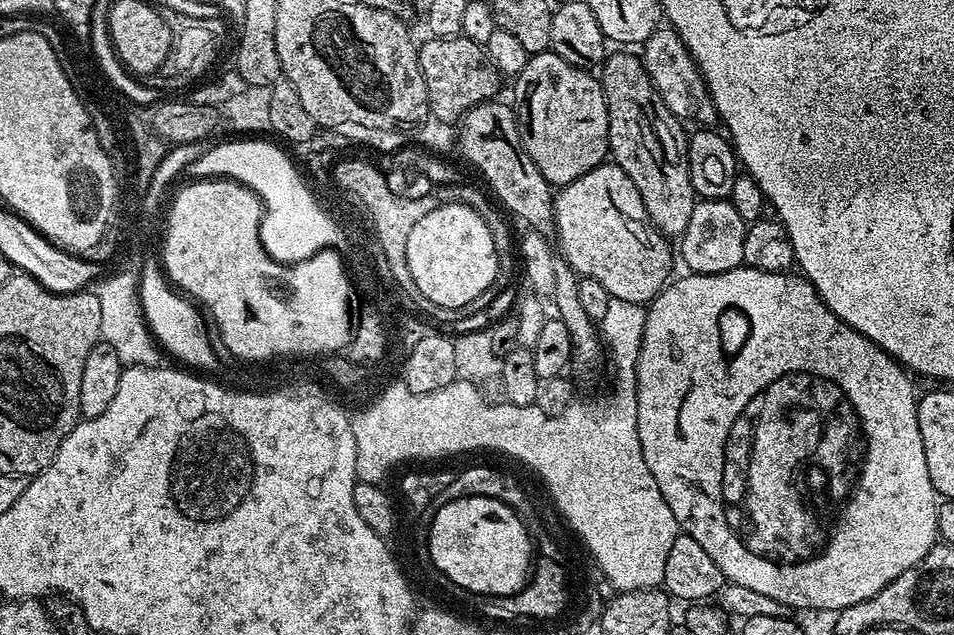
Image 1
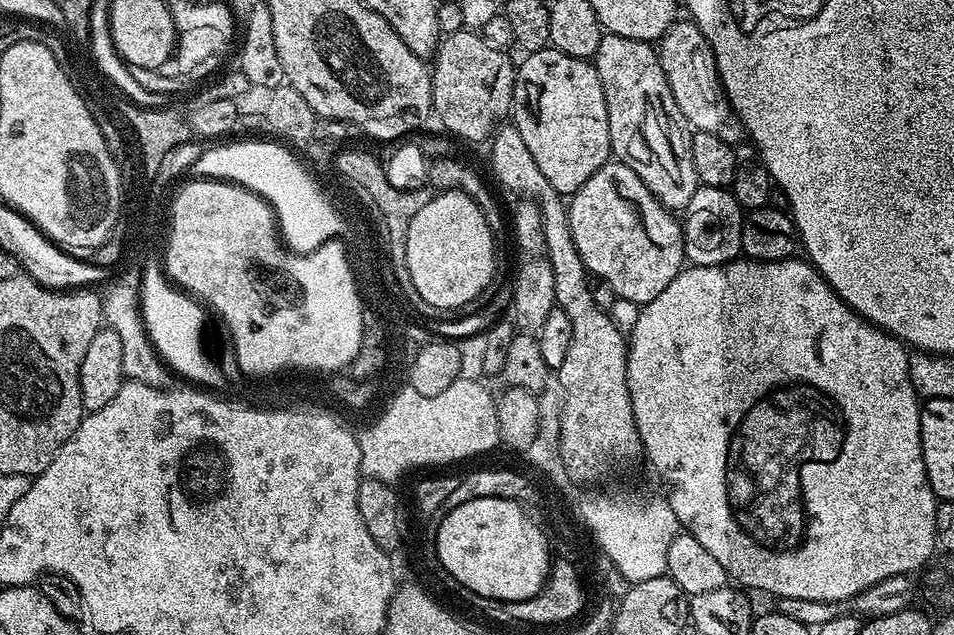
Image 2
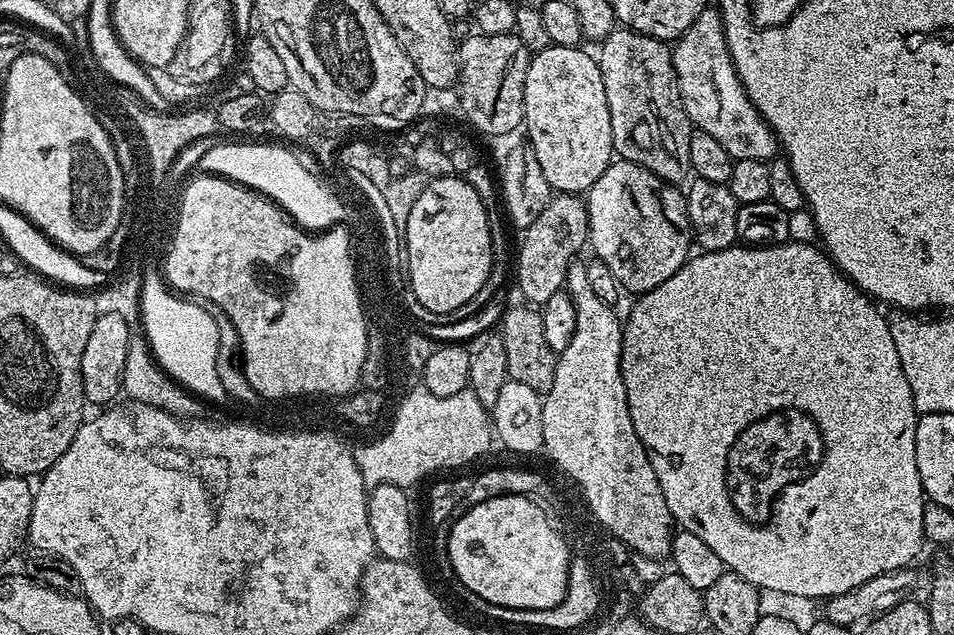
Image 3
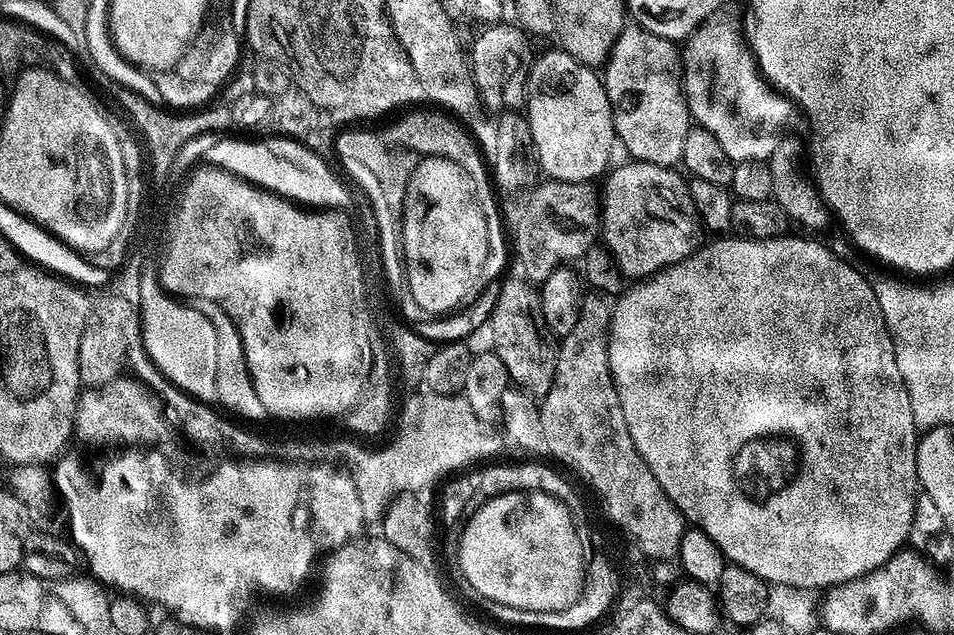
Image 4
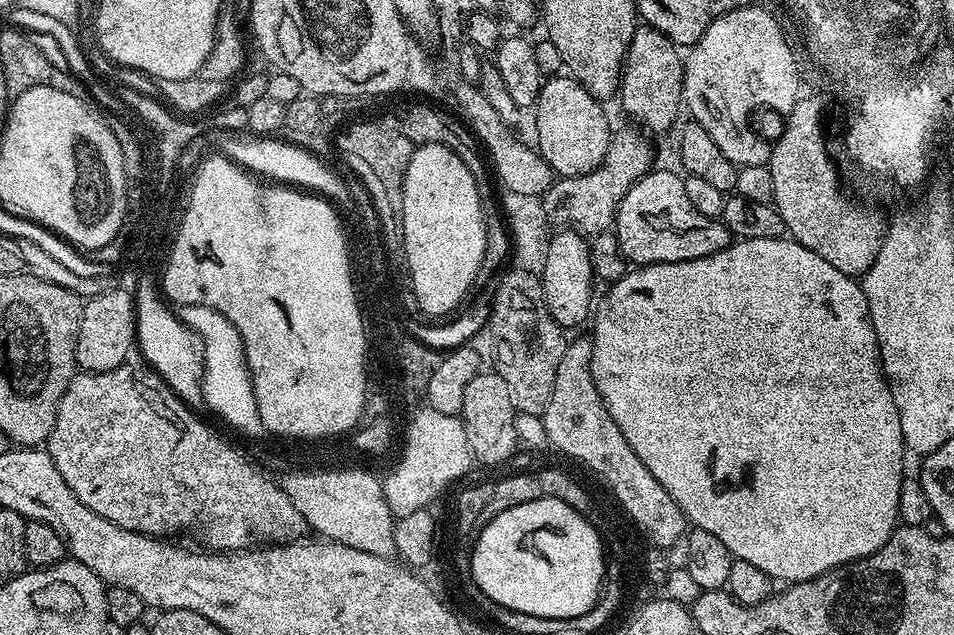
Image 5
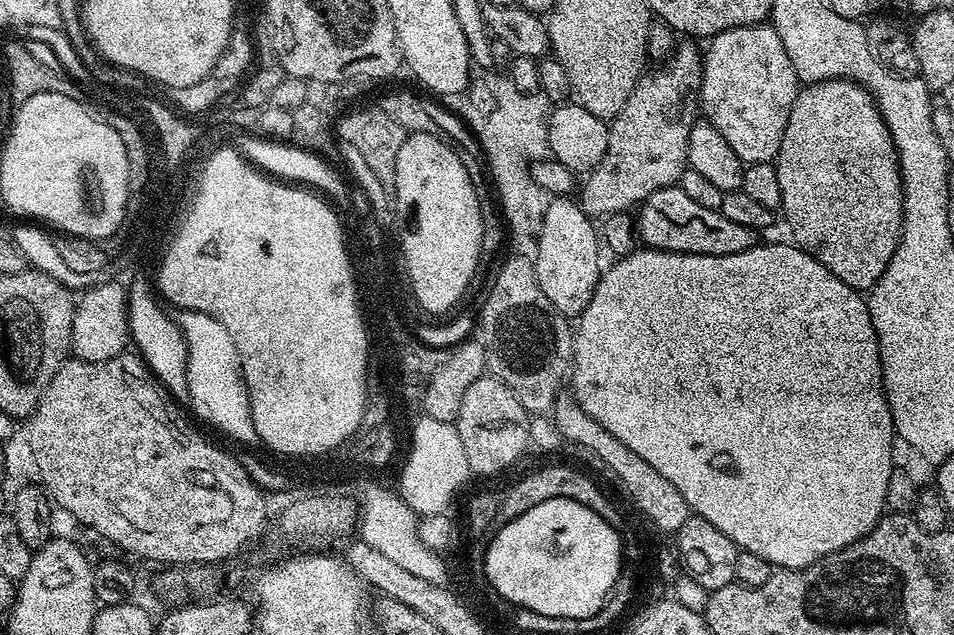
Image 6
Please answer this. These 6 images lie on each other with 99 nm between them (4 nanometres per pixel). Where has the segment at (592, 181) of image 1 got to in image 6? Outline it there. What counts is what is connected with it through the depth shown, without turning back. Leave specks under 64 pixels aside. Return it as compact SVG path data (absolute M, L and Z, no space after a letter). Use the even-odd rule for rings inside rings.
M678 186L654 190L654 194L647 196L635 213L634 227L641 245L663 252L725 256L742 254L742 250L755 248L758 243L753 229L730 222L730 218L717 209L698 206L698 202L690 199Z

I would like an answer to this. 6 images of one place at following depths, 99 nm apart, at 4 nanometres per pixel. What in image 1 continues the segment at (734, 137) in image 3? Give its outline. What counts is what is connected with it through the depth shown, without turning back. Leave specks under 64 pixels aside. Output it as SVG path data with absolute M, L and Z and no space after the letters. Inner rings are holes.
M670 26L657 27L650 38L642 45L642 61L644 68L653 82L662 102L678 118L689 116L692 120L701 120L704 126L711 125L717 119L716 107L712 104L712 95L708 92L708 85L704 82L704 75L700 66L693 58L692 52L684 45L682 38Z

